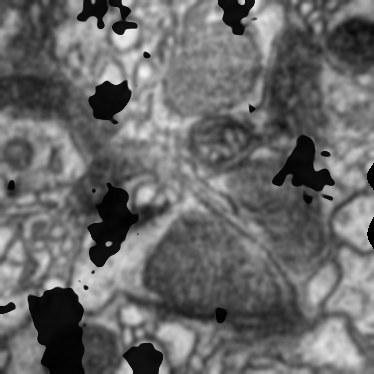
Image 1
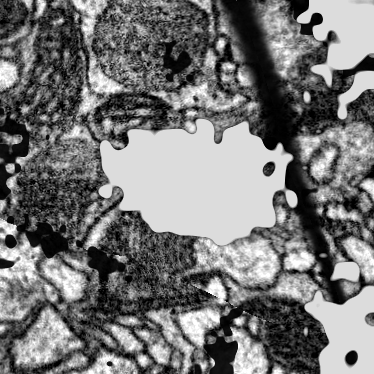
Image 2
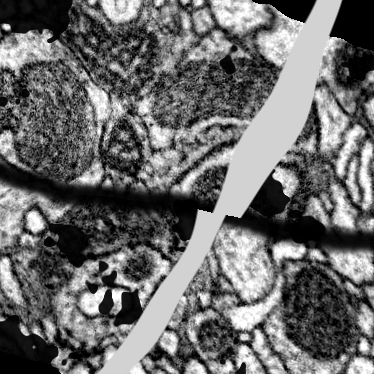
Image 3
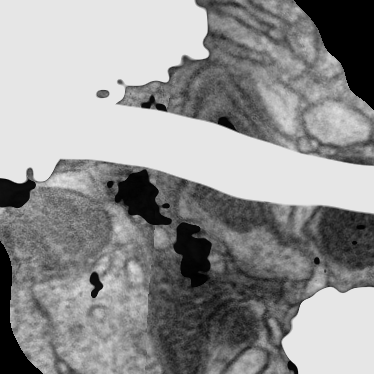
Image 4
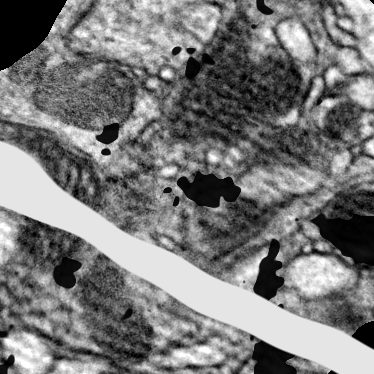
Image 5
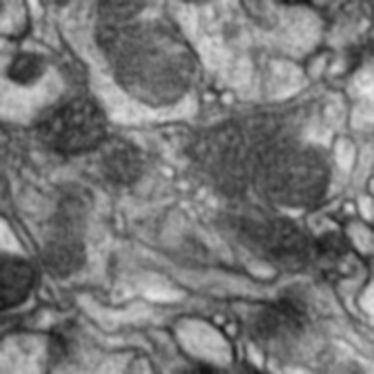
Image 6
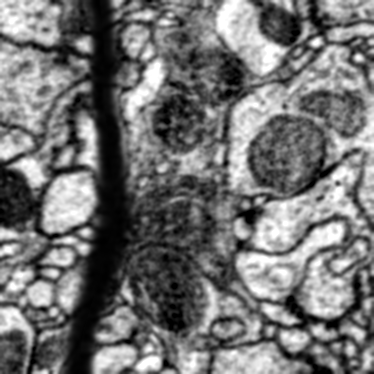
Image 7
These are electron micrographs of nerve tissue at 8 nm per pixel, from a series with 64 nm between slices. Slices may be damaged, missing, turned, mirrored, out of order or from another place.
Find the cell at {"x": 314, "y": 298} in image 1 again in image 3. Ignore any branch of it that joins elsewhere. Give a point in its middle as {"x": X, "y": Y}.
{"x": 333, "y": 122}

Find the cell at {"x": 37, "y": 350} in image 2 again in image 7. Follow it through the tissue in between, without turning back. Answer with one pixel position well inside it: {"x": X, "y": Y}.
{"x": 23, "y": 15}

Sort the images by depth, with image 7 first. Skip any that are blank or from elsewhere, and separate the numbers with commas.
7, 6, 5, 4, 3, 2, 1

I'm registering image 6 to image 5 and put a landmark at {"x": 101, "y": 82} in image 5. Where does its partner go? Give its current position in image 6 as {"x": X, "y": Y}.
{"x": 170, "y": 61}

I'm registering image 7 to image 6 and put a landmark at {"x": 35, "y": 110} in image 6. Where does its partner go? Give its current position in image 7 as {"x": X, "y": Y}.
{"x": 235, "y": 34}

